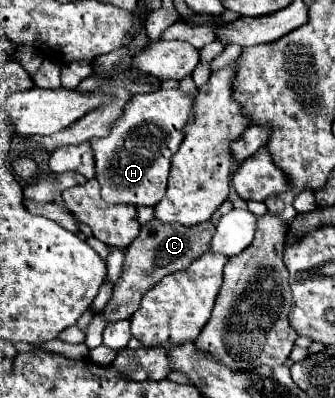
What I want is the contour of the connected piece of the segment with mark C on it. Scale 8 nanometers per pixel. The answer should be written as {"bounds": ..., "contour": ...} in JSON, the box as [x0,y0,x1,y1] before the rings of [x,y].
{"bounds":[102,219,214,323],"contour":[[[152,219],[148,225],[140,229],[140,235],[126,247],[126,261],[122,277],[118,279],[112,299],[104,307],[102,315],[106,317],[106,323],[130,319],[132,313],[140,307],[142,295],[152,289],[156,283],[160,283],[166,275],[172,275],[176,271],[186,269],[194,259],[204,255],[210,247],[210,239],[214,235],[212,221],[200,223],[200,225],[180,225],[180,223],[162,223],[158,219]]]}

